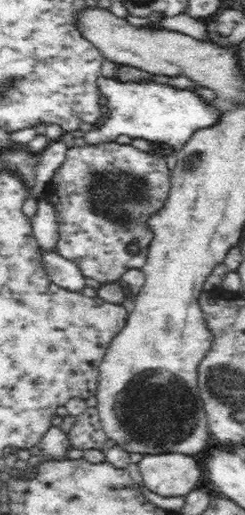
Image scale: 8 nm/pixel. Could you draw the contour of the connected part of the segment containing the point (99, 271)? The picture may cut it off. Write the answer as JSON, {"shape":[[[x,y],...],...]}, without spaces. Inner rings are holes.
{"shape":[[[77,143],[66,152],[66,160],[46,186],[44,196],[56,209],[59,230],[56,251],[76,263],[85,277],[94,278],[101,284],[119,281],[121,274],[131,268],[142,268],[147,261],[148,245],[153,239],[147,222],[167,202],[170,186],[171,171],[165,158],[140,152],[132,145],[88,146]],[[130,242],[138,245],[138,254],[128,253],[126,248]]]}

